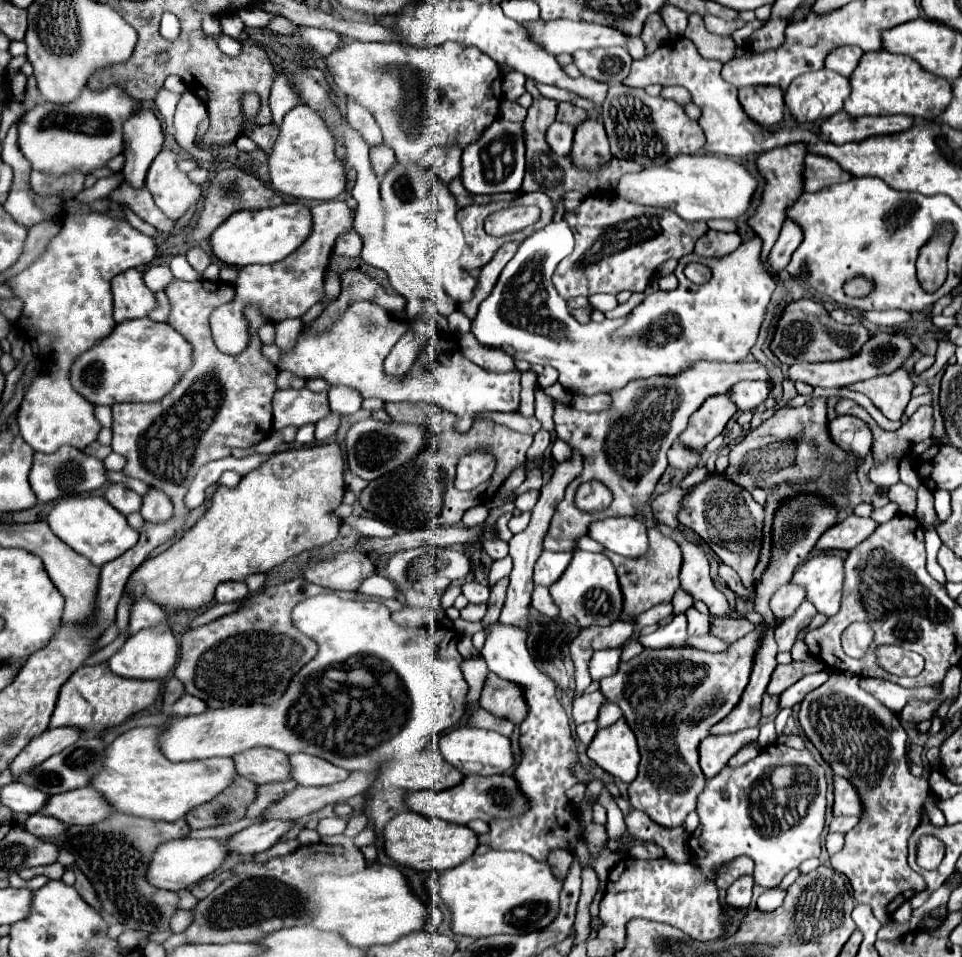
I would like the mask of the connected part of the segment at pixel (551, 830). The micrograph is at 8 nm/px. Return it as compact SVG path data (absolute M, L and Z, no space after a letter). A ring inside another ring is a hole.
M493 624L487 628L489 636L481 648L481 656L487 662L489 672L495 672L499 678L515 682L523 690L523 698L529 706L529 714L521 724L521 762L515 766L513 778L519 784L521 794L527 798L527 812L517 818L491 820L489 832L479 834L479 844L489 844L491 850L517 850L533 856L539 862L547 862L549 854L557 848L573 852L579 858L581 868L593 868L599 880L607 880L609 872L625 856L609 848L605 842L599 854L591 854L589 842L585 836L585 824L579 810L567 798L567 788L575 786L575 778L569 774L571 764L577 760L575 740L569 730L569 718L557 700L555 682L535 668L535 662L527 650L525 634L513 626ZM559 824L559 830L555 828Z

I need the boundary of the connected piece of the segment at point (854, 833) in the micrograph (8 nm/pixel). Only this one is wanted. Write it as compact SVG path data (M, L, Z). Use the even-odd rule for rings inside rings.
M833 672L831 678L819 686L815 692L809 692L799 710L799 722L805 736L811 744L819 750L821 758L829 764L833 774L847 778L863 804L863 814L859 816L859 824L845 834L845 848L841 854L831 856L833 870L845 874L851 882L853 896L859 904L867 904L873 908L873 914L879 918L881 924L891 922L891 914L909 898L923 890L923 878L913 872L907 864L907 840L919 824L919 808L925 804L929 796L929 784L923 778L915 778L903 758L907 734L897 720L895 712L875 700L871 694L857 686L859 676Z

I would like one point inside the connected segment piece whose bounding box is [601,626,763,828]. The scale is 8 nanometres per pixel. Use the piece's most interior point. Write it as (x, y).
(670, 697)

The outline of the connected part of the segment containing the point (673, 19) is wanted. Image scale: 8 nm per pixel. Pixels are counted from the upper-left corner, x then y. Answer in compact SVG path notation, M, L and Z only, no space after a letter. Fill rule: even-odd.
M665 4L665 6L659 10L659 16L663 18L663 22L665 22L665 26L669 28L669 32L671 32L673 38L683 36L683 30L685 30L685 26L687 26L687 16L689 16L687 12L679 10L677 6Z

